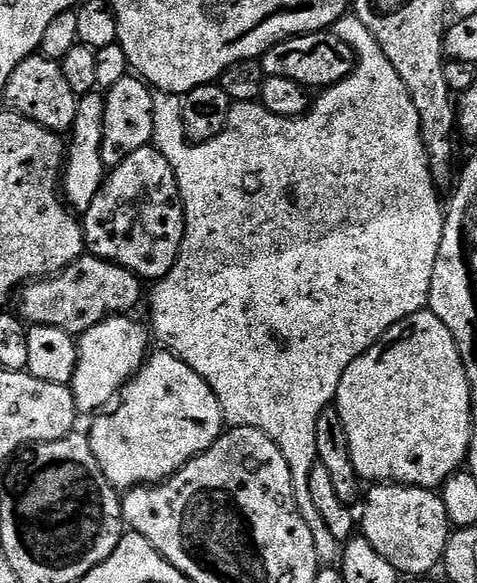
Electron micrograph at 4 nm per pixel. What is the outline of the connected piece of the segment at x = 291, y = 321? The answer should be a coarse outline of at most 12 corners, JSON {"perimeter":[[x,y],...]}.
{"perimeter":[[358,59],[152,142],[184,205],[150,330],[310,492],[342,372],[425,309],[445,207]]}

